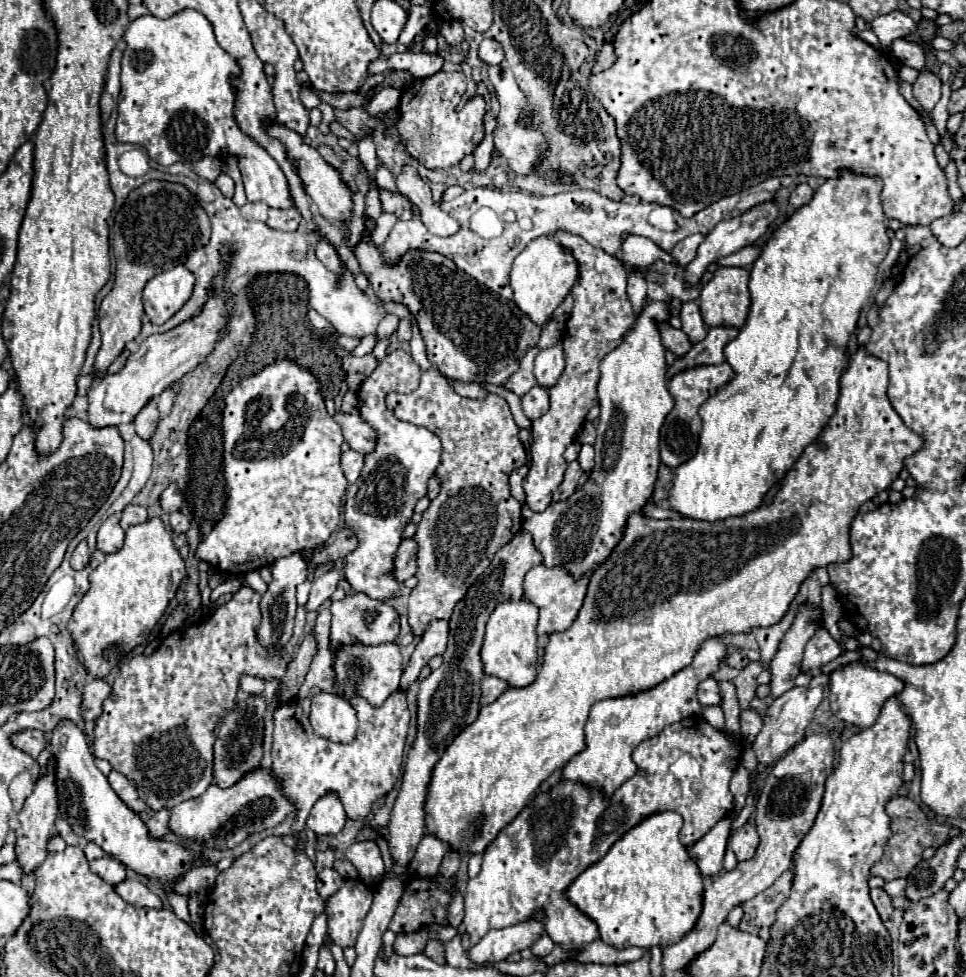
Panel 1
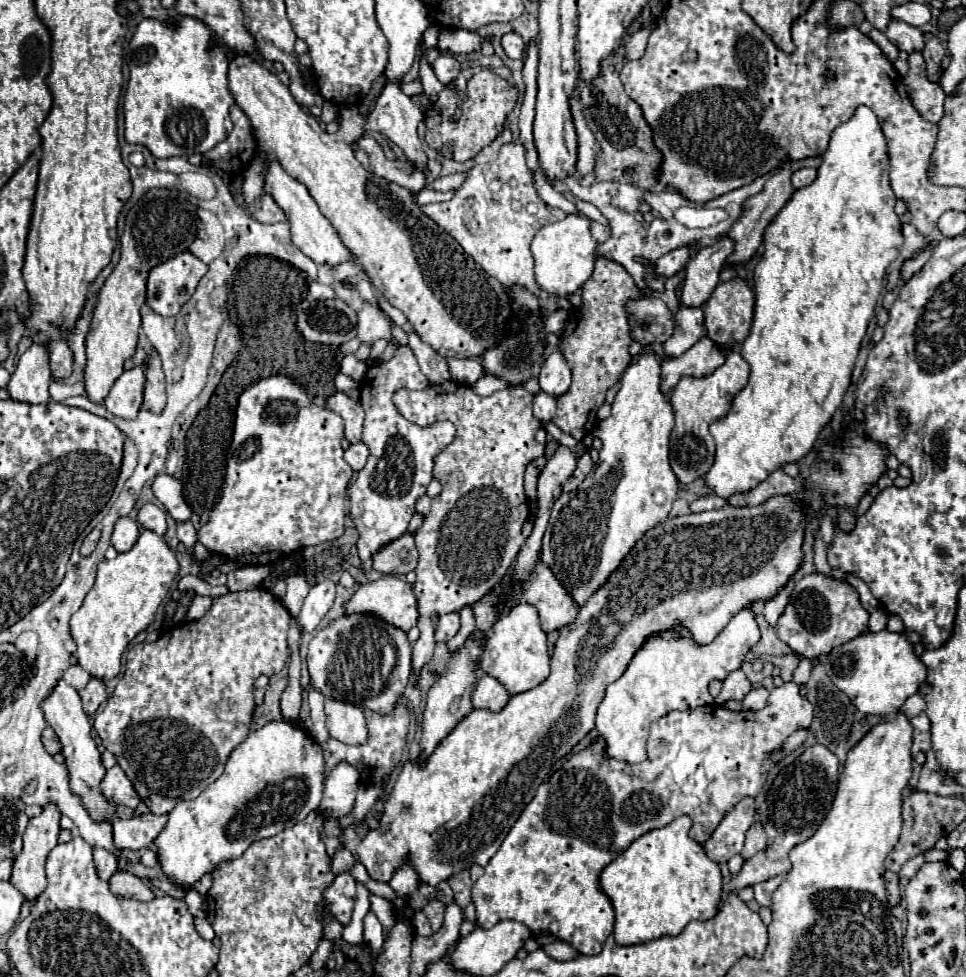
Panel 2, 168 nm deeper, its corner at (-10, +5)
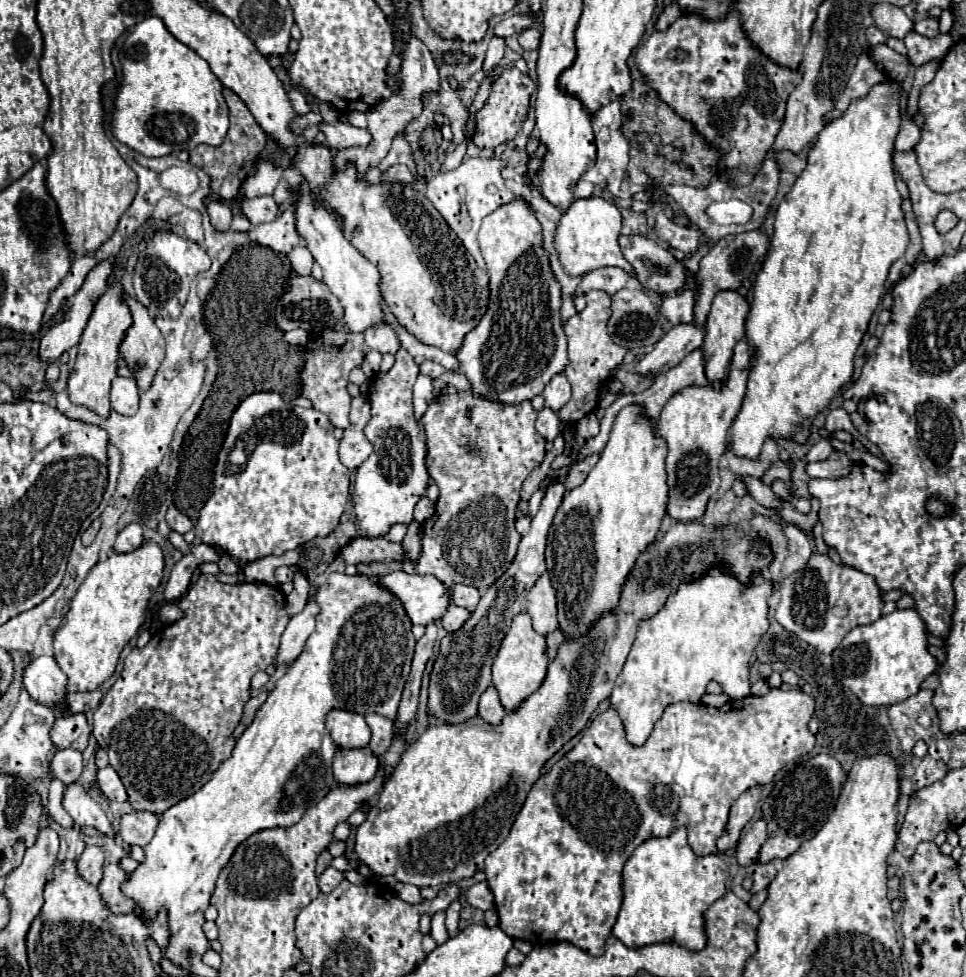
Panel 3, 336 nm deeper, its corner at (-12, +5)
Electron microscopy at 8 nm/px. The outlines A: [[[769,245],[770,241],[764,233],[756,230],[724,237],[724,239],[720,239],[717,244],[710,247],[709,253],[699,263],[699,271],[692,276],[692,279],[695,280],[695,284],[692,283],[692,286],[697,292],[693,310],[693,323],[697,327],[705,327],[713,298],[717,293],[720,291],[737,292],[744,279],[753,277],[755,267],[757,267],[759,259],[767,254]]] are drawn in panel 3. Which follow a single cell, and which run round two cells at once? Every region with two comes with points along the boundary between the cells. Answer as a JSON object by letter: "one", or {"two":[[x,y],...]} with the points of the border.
{"A":"one"}

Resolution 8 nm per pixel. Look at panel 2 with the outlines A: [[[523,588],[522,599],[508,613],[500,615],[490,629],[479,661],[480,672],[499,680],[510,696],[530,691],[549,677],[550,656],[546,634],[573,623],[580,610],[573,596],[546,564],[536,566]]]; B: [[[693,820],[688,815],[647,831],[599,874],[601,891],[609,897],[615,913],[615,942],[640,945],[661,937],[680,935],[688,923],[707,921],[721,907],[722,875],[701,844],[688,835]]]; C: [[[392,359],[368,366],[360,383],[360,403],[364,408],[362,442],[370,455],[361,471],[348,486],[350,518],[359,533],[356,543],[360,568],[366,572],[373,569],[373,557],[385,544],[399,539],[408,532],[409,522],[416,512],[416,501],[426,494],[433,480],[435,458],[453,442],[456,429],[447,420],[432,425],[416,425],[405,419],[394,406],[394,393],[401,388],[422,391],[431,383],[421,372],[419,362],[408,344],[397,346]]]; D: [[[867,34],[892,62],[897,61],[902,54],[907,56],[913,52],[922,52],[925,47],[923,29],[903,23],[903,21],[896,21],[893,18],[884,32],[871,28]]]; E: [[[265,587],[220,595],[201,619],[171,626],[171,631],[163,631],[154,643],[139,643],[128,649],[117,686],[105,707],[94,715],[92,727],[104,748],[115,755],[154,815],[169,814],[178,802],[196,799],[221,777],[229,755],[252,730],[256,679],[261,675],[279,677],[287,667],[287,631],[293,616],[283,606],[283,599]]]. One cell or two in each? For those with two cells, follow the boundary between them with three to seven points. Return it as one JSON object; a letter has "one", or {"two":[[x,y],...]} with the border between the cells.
{"A":{"two":[[522,599],[536,609],[540,626],[545,634]]},"B":"one","C":"one","D":{"two":[[884,32],[892,43],[901,54]]},"E":"one"}

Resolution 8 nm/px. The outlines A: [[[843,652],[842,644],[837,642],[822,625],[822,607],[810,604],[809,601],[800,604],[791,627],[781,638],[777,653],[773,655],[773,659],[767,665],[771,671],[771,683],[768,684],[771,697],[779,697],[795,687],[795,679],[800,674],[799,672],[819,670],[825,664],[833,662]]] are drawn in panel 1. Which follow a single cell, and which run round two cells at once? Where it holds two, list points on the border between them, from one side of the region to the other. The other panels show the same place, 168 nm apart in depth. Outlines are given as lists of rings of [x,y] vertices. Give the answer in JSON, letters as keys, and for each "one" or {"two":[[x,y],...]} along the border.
{"A":{"two":[[823,626],[804,645],[799,664],[801,671]]}}

